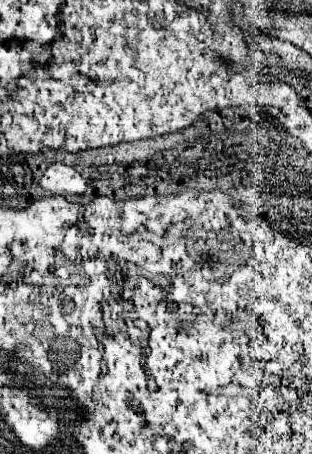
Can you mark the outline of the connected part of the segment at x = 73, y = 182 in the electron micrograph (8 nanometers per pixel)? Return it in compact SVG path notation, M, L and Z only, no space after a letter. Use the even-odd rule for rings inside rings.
M49 166L39 180L39 186L51 196L77 196L79 192L85 192L85 178L69 166Z

